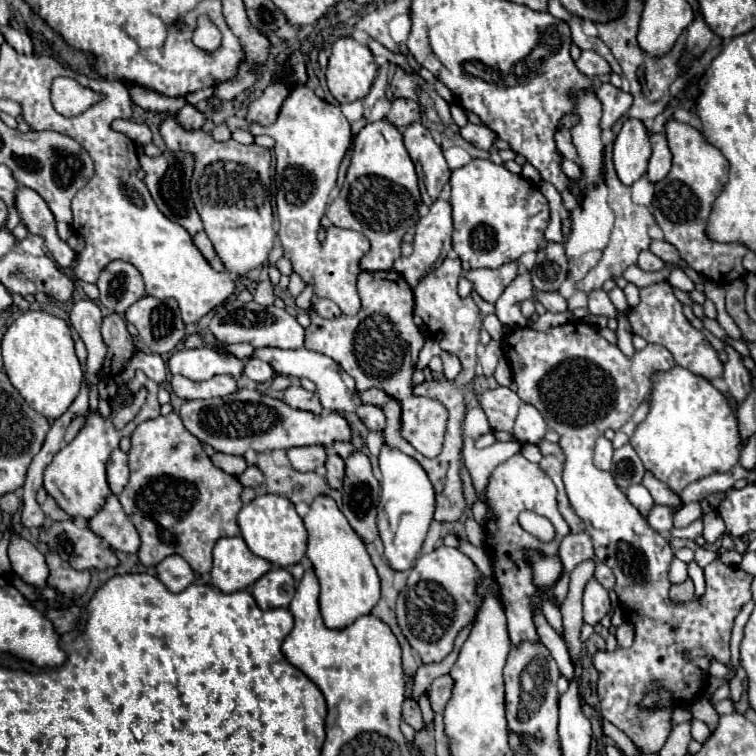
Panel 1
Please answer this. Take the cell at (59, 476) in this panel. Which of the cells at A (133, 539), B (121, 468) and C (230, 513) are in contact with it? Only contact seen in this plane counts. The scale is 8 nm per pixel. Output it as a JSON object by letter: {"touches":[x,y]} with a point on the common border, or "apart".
{"A":{"touches":[100,508]},"B":{"touches":[105,471]},"C":{"touches":[143,421]}}

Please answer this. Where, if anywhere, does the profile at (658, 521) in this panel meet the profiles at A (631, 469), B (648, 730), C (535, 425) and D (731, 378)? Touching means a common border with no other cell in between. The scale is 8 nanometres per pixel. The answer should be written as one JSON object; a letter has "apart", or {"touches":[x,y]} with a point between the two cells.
{"A":"apart","B":{"touches":[652,527]},"C":"apart","D":"apart"}

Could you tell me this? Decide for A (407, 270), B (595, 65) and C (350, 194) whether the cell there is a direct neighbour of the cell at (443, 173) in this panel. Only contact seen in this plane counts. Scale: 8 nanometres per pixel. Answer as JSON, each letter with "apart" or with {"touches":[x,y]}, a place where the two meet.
{"A":{"touches":[433,201]},"B":"apart","C":{"touches":[404,145]}}

